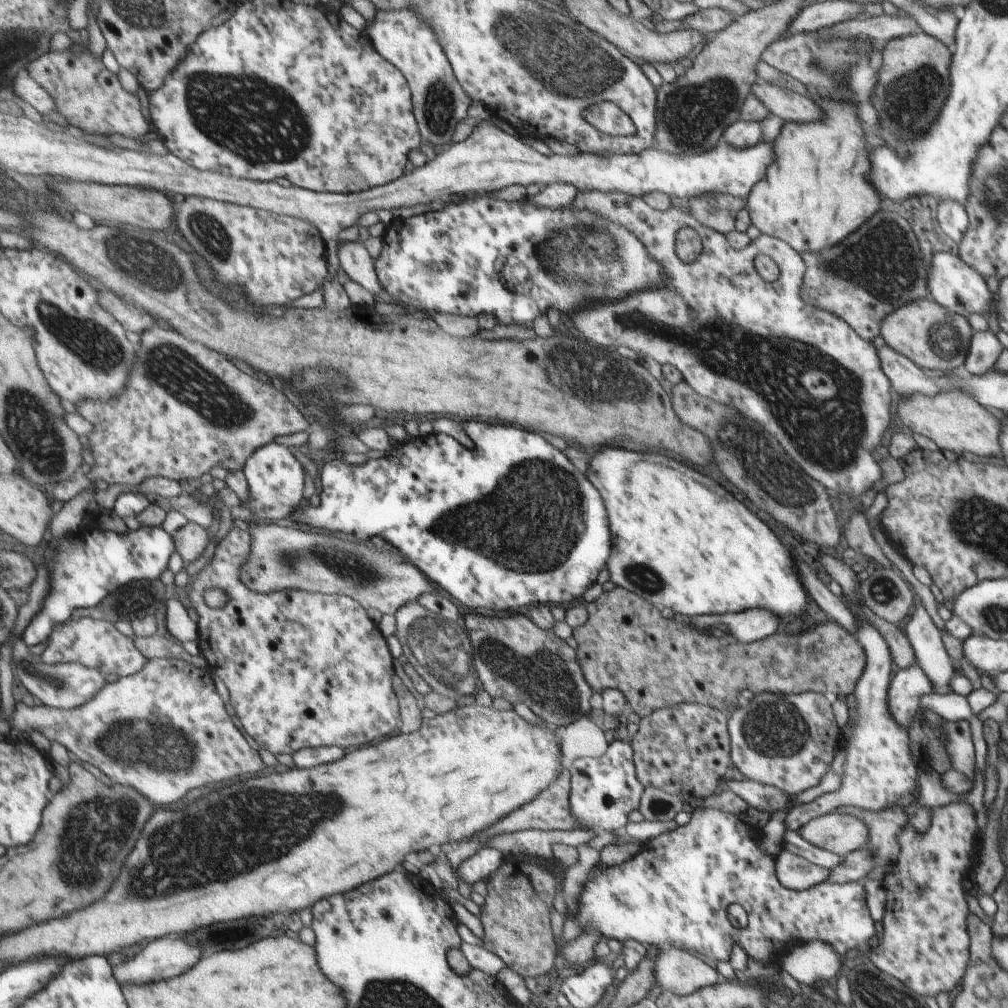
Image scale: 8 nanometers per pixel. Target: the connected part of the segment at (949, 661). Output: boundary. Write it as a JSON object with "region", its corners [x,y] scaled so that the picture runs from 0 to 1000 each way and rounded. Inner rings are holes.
{"region":[[[909,601],[909,606],[905,609],[905,613],[903,613],[901,619],[899,619],[899,633],[908,647],[910,660],[915,663],[919,671],[925,675],[925,679],[927,679],[926,687],[932,689],[946,688],[943,684],[943,677],[948,671],[946,667],[949,661],[948,655],[938,647],[933,626],[929,620],[927,620],[925,613],[921,610],[917,601]]]}

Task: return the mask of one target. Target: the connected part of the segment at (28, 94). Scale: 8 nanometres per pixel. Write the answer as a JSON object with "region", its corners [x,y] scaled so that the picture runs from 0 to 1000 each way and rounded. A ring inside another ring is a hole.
{"region":[[[22,71],[15,77],[15,92],[17,96],[28,100],[42,113],[59,109],[53,93],[28,71]]]}

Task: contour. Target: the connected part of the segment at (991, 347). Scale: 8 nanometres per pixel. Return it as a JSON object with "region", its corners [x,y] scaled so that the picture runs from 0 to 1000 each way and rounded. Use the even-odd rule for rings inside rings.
{"region":[[[982,326],[978,329],[968,328],[954,367],[962,372],[977,372],[984,367],[994,347],[990,334]]]}

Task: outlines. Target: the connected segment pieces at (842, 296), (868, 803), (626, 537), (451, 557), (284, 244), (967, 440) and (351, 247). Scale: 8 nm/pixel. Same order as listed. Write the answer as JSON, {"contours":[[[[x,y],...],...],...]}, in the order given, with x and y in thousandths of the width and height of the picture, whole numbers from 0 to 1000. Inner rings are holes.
{"contours":[[[[887,210],[867,212],[855,222],[855,228],[826,246],[815,247],[814,252],[797,250],[794,254],[801,264],[796,282],[798,300],[831,313],[860,338],[873,332],[875,319],[887,308],[921,294],[923,256],[915,252],[907,220]]],[[[813,545],[813,556],[816,562],[815,564],[835,582],[835,591],[839,592],[843,605],[852,613],[852,616],[855,616],[851,625],[848,625],[848,632],[858,642],[859,649],[862,650],[862,659],[857,671],[850,677],[846,690],[843,691],[843,697],[850,702],[851,710],[845,732],[840,740],[841,750],[837,759],[838,769],[835,779],[832,784],[813,790],[807,796],[786,801],[778,812],[778,819],[782,824],[791,824],[802,817],[804,813],[825,807],[831,800],[850,800],[857,802],[857,804],[877,804],[891,797],[896,797],[903,791],[910,790],[913,784],[909,771],[911,761],[905,757],[901,740],[902,721],[895,721],[886,712],[883,700],[881,700],[881,687],[885,680],[883,660],[887,656],[882,640],[874,626],[865,621],[852,608],[856,601],[854,600],[854,591],[851,589],[850,568],[828,549],[820,548],[817,545]]],[[[601,444],[589,450],[589,458],[585,458],[581,470],[585,470],[589,482],[601,490],[605,514],[609,514],[609,554],[605,554],[605,562],[602,562],[604,575],[654,604],[667,604],[690,617],[696,611],[734,607],[750,601],[765,605],[774,613],[780,609],[796,609],[802,585],[782,544],[720,484],[677,458],[659,450],[627,448],[621,444]]],[[[458,419],[456,423],[466,423],[466,437],[470,438],[470,444],[460,444],[454,437],[450,437],[444,431],[427,430],[422,434],[414,434],[405,438],[397,438],[391,442],[384,450],[377,455],[365,455],[358,462],[347,461],[338,454],[323,459],[318,462],[316,474],[318,476],[318,499],[316,501],[308,501],[302,498],[290,510],[289,515],[298,520],[309,521],[313,524],[323,524],[331,528],[343,528],[343,530],[352,530],[353,534],[359,536],[367,535],[372,530],[380,532],[385,538],[384,541],[395,544],[399,550],[402,550],[411,561],[413,561],[422,570],[434,579],[438,585],[458,597],[464,603],[470,605],[514,605],[518,601],[522,603],[533,599],[565,599],[571,593],[577,591],[587,579],[591,578],[593,567],[601,562],[605,545],[606,532],[603,526],[603,516],[601,516],[601,504],[599,498],[593,490],[593,486],[583,478],[579,470],[575,470],[565,456],[546,442],[538,433],[516,427],[512,423],[502,423],[500,421],[482,421],[482,419]]],[[[190,194],[178,203],[176,214],[179,230],[187,240],[210,262],[222,282],[242,282],[250,298],[262,304],[288,305],[292,298],[313,290],[327,272],[325,248],[319,229],[312,221],[279,213],[264,207],[217,199],[208,195]]],[[[952,386],[938,387],[927,393],[911,390],[905,394],[895,394],[890,409],[901,427],[921,433],[935,446],[946,447],[949,451],[962,447],[970,452],[995,452],[992,440],[994,423],[986,407],[978,407],[978,403]]],[[[348,238],[339,241],[336,245],[336,255],[340,268],[349,279],[368,291],[375,292],[378,289],[379,284],[374,275],[372,257],[367,254],[360,240]]]]}

